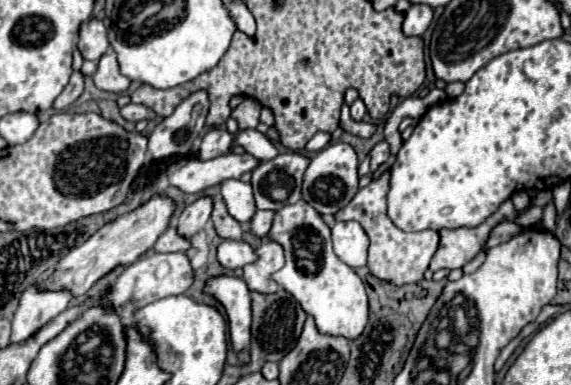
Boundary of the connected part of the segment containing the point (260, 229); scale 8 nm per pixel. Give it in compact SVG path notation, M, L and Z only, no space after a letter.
M256 211L248 229L258 237L266 237L268 231L272 229L272 219L274 219L274 211Z

